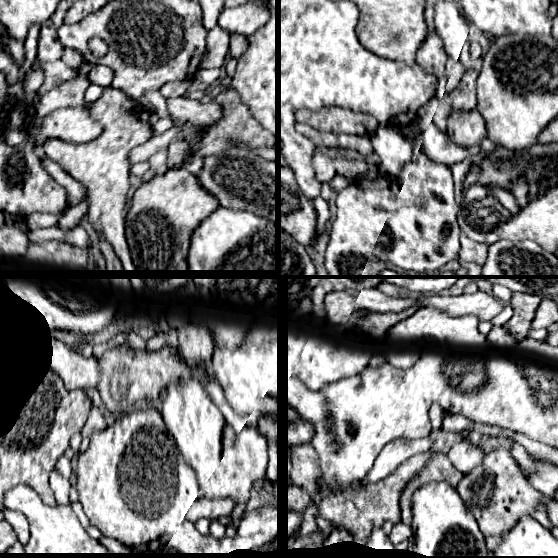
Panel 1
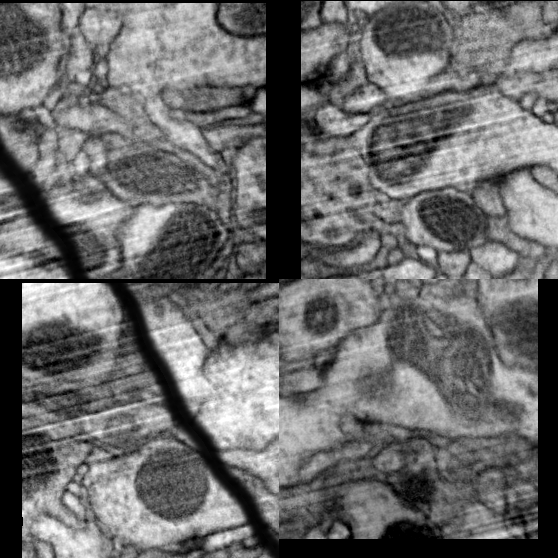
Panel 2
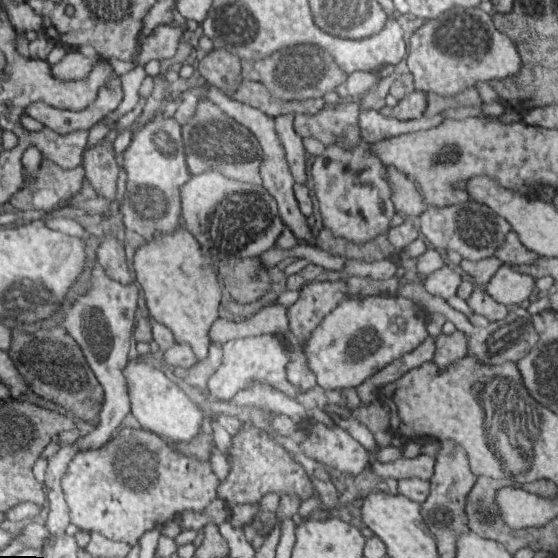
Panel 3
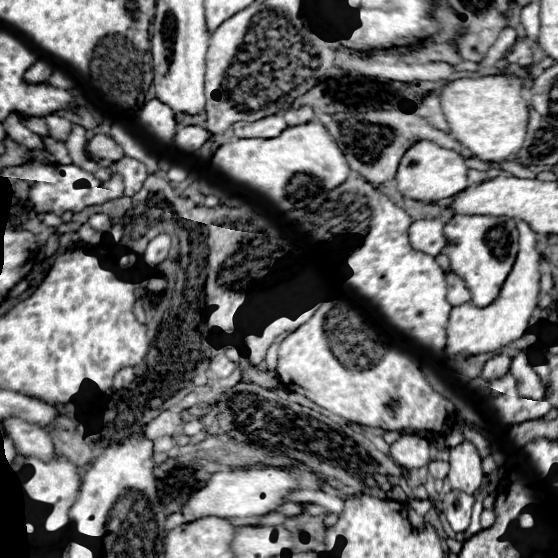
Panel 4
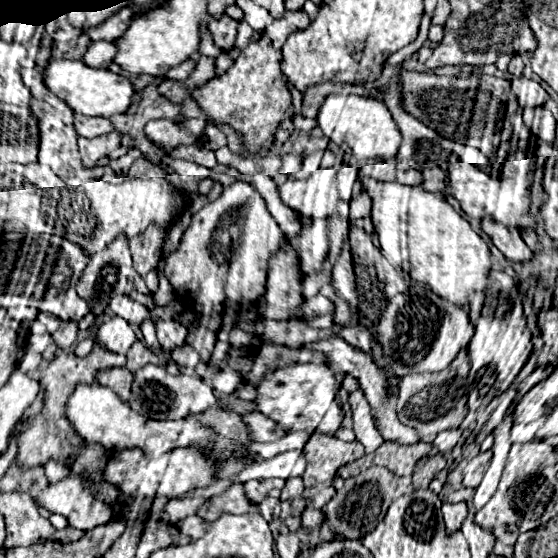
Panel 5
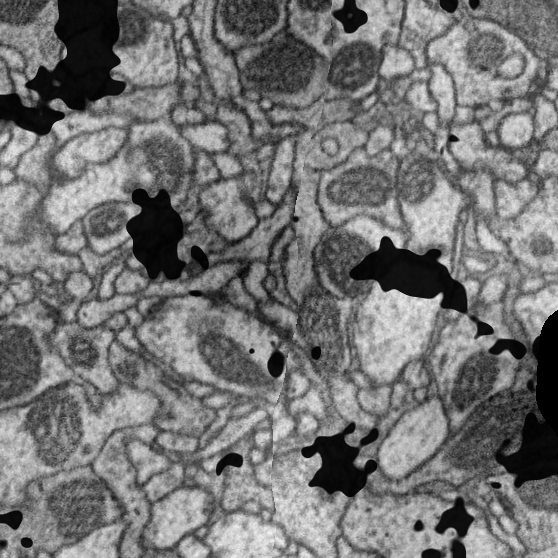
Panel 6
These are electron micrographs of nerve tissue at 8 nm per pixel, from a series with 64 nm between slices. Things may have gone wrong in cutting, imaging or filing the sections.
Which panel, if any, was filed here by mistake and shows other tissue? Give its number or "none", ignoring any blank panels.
4

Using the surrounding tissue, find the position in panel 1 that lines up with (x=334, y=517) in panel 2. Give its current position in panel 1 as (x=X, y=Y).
(x=399, y=517)

